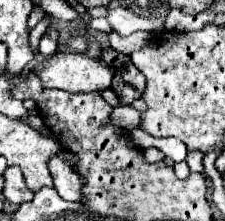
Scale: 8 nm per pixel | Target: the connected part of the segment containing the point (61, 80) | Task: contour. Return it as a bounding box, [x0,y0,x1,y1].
[30,55,114,93]

